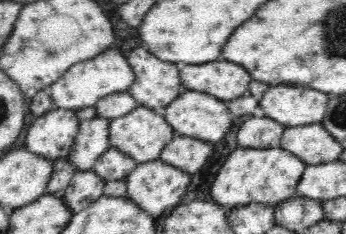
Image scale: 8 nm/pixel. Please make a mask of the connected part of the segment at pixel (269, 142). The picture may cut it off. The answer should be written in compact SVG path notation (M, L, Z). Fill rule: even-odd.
M251 118L239 128L237 140L243 148L275 148L279 146L283 130L285 128L271 118Z

